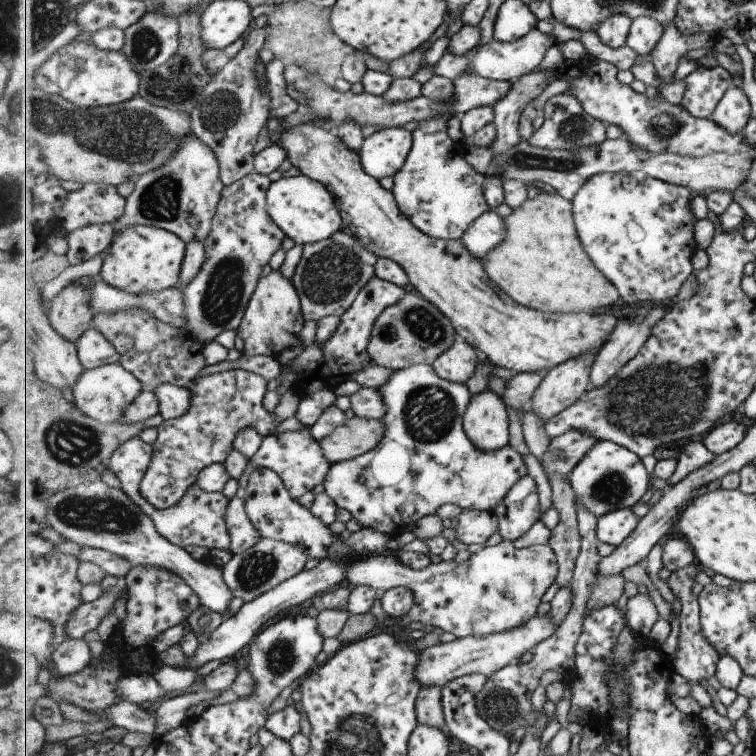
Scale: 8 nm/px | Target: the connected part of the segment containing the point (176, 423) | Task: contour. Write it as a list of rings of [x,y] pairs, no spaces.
[[[230,369],[198,376],[192,389],[192,405],[187,414],[165,419],[158,428],[153,460],[145,467],[140,482],[141,494],[155,508],[168,509],[181,502],[187,491],[198,482],[203,469],[224,463],[234,450],[235,439],[247,427],[255,427],[264,437],[275,434],[275,416],[263,406],[267,380],[253,372]]]

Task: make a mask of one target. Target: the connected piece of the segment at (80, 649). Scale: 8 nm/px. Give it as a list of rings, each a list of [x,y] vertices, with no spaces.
[[[65,639],[54,648],[52,661],[61,676],[81,672],[93,659],[89,644],[83,639]]]

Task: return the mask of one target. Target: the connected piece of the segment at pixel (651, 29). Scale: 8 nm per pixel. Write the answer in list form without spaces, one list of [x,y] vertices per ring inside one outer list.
[[[647,15],[631,20],[626,46],[630,46],[638,55],[648,59],[659,44],[664,26]]]

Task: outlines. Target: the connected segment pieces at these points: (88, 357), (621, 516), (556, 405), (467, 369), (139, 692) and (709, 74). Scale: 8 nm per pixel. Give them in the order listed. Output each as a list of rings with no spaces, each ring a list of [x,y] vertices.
[[[94,326],[80,336],[76,344],[85,369],[120,362],[120,354],[114,344]]]
[[[619,509],[598,518],[600,542],[620,547],[638,527],[640,519],[631,509]]]
[[[587,353],[586,355],[579,355],[571,360],[566,360],[559,366],[552,368],[546,374],[543,382],[539,385],[536,393],[533,395],[532,411],[535,411],[545,422],[551,420],[554,416],[561,414],[570,406],[573,406],[578,399],[583,398],[589,388],[591,388],[590,374],[596,358],[597,353]]]
[[[459,339],[433,365],[441,378],[466,385],[477,370],[480,356],[481,353],[472,344]]]
[[[131,672],[119,681],[118,691],[125,701],[130,703],[145,704],[145,702],[157,702],[166,693],[159,682],[147,672]]]
[[[692,66],[684,69],[687,83],[682,106],[693,116],[711,119],[717,105],[735,79],[725,68]]]

